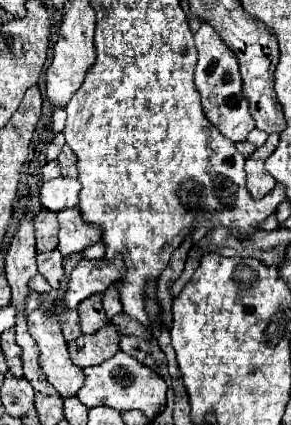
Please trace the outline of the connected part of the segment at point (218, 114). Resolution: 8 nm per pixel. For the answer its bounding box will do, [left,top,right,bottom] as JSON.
[194,23,256,143]

